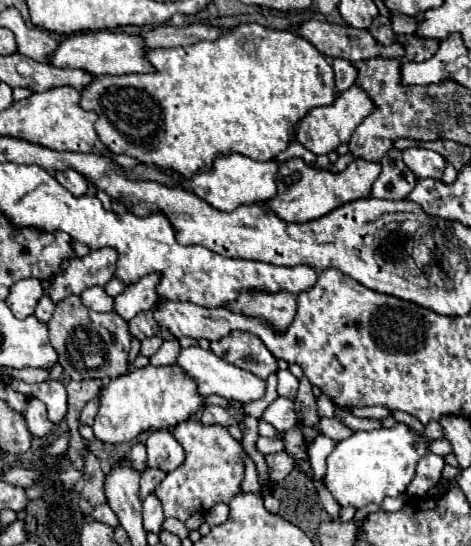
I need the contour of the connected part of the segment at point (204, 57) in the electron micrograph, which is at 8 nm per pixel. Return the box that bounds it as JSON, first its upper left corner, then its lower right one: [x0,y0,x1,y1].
[79,22,335,176]

